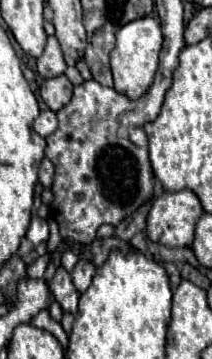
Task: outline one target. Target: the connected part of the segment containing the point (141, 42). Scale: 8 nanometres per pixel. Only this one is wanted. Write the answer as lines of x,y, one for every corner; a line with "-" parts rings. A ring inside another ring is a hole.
153,17
135,19
135,21
123,25
115,37
117,37
117,43
109,55
111,71
113,71
113,79
115,79
115,91
127,95
129,99
139,99
151,87
155,71
157,71
159,51
161,51
161,43
163,43
159,21

